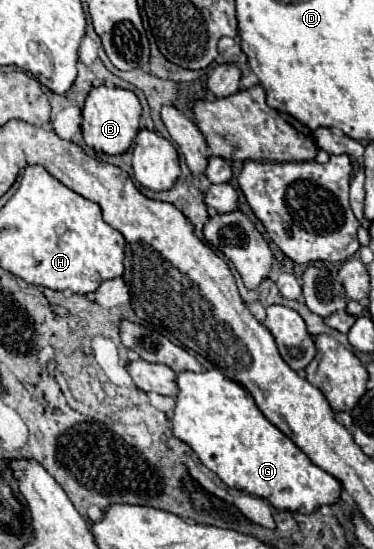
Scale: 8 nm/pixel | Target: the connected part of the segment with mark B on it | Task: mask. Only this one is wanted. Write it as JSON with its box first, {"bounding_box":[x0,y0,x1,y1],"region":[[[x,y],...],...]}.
{"bounding_box":[81,86,141,156],"region":[[[99,86],[89,92],[83,106],[83,124],[81,124],[83,140],[95,152],[119,156],[131,148],[139,132],[139,122],[141,122],[141,104],[131,90]]]}

